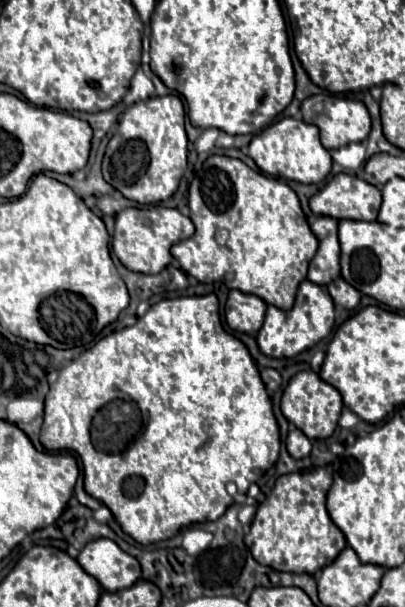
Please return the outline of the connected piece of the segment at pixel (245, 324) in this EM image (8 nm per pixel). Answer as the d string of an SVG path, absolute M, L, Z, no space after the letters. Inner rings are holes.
M230 290L224 314L226 314L226 322L232 330L254 336L262 328L262 318L266 314L266 302L254 294Z

